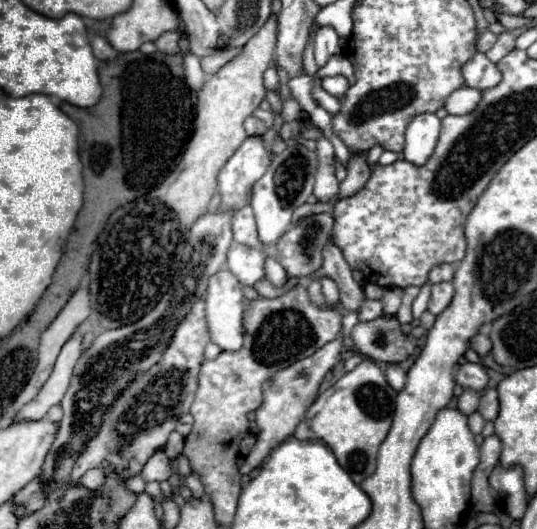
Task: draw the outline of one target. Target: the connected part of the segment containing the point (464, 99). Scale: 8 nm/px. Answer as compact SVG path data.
M464 86L450 94L444 108L448 114L470 114L480 104L480 100L482 100L482 92Z

